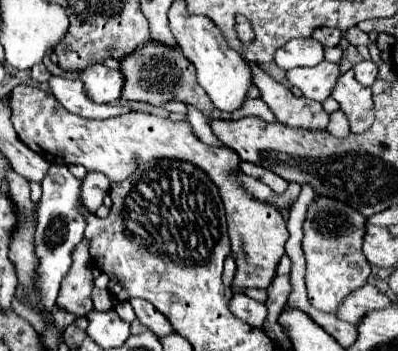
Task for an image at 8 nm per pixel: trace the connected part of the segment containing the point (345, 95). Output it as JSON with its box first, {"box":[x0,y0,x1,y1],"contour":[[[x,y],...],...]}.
{"box":[331,71,373,133],"contour":[[[347,71],[337,79],[337,85],[331,97],[339,103],[339,107],[347,115],[351,133],[365,133],[371,127],[373,123],[371,89],[363,87],[353,77],[353,71]]]}

